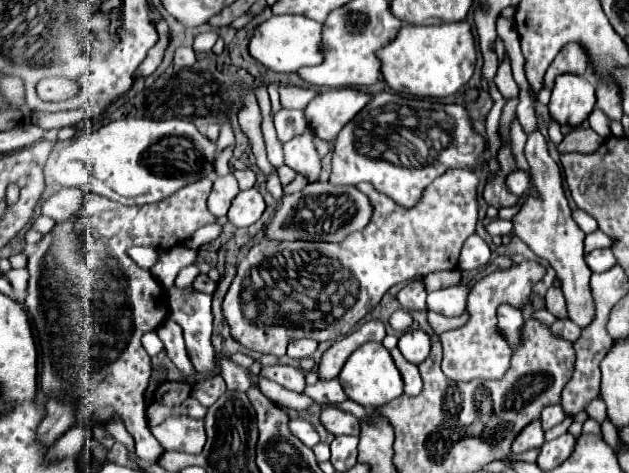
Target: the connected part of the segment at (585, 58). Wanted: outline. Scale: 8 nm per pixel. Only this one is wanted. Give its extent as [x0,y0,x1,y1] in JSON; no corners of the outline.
[545,42,589,86]

